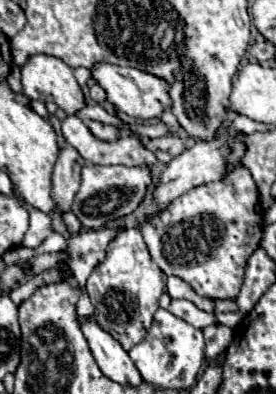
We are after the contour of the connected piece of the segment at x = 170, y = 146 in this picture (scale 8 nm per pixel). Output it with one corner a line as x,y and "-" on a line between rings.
164,135
164,137
156,137
156,139
148,139
146,141
146,149
150,149
150,151
168,151
172,157
176,157
186,147
184,147
184,141
180,137

